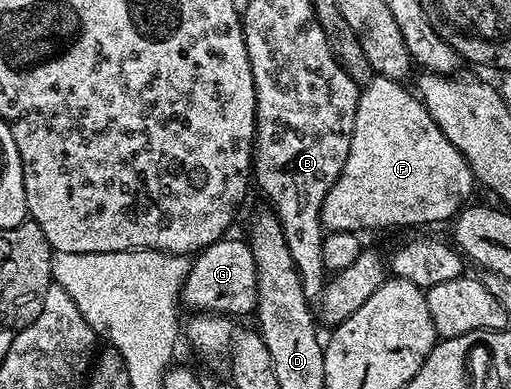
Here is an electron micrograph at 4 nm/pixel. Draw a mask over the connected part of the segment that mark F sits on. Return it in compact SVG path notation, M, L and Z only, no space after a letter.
M374 77L368 83L363 84L358 109L354 117L350 157L346 157L346 165L342 165L342 173L338 177L338 181L334 181L330 193L326 193L326 201L322 201L320 222L324 224L328 231L365 233L364 231L376 231L379 227L420 227L423 223L440 223L443 219L449 218L448 220L451 220L459 215L465 204L471 200L468 198L472 195L472 187L474 188L474 176L466 157L462 157L462 153L458 149L454 149L454 145L450 145L450 141L446 141L446 137L442 133L442 129L438 129L434 117L430 117L430 113L424 108L419 98L411 90L408 92L404 86L403 82L383 77Z

